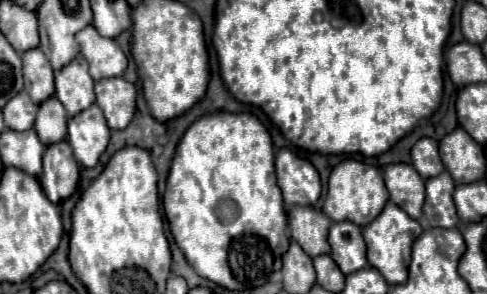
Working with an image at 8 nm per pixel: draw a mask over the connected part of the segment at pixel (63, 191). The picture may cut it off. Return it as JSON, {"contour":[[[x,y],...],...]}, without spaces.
{"contour":[[[59,141],[47,147],[43,155],[43,175],[39,177],[39,183],[51,203],[59,203],[75,193],[79,183],[79,165],[67,141]]]}

